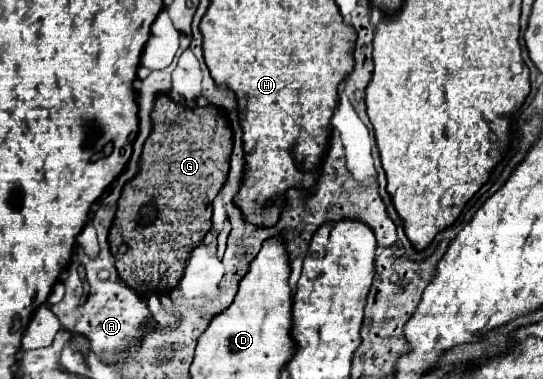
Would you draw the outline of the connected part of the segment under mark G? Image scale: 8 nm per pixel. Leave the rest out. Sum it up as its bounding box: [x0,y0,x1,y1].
[109,94,233,294]

